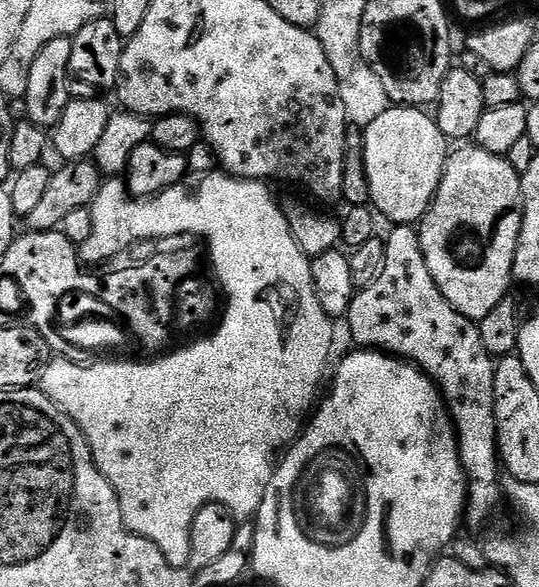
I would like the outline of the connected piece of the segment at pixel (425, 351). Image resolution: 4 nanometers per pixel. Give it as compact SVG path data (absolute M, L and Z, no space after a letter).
M398 225L393 228L394 232L391 233L391 235L387 234L385 236L386 241L386 260L384 261L384 270L380 273L380 277L376 277L376 281L372 281L372 285L368 285L367 287L361 288L355 294L354 300L352 301L352 305L350 306L350 312L345 315L344 317L344 323L347 323L348 326L350 326L350 335L352 338L355 339L357 346L362 349L373 349L376 351L383 352L387 355L392 355L395 357L401 357L403 360L409 361L414 364L415 367L419 367L419 369L427 375L429 379L432 380L438 386L438 390L442 393L442 399L444 402L446 402L446 409L450 413L450 419L454 423L454 434L458 437L458 452L460 453L460 462L462 463L462 467L464 470L466 470L466 482L468 484L468 519L470 522L470 519L474 523L478 523L481 521L481 519L486 519L489 517L490 514L494 511L494 506L497 505L498 502L503 502L504 499L504 491L503 488L500 486L500 479L498 483L498 471L500 475L500 460L498 457L498 430L496 429L496 417L494 416L494 365L496 362L495 356L490 355L488 353L488 349L484 349L484 341L480 341L480 333L478 332L478 324L475 322L475 320L469 319L468 317L464 317L458 310L454 308L454 306L451 305L450 302L444 297L444 293L440 293L440 289L436 285L436 281L432 281L432 273L428 273L428 265L424 261L424 253L422 252L422 236L419 234L417 230L413 226L410 225Z

